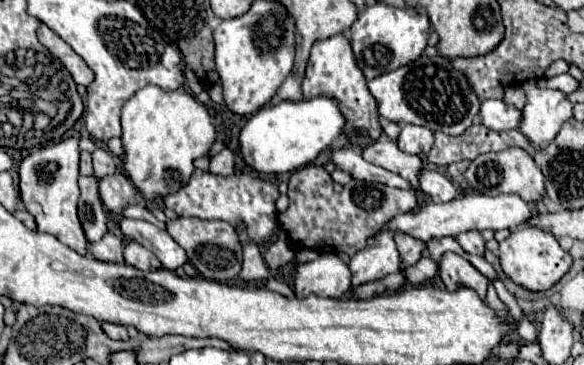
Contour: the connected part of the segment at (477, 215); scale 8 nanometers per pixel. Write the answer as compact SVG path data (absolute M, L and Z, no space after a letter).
M468 191L466 195L448 201L448 203L426 203L424 207L420 207L420 211L414 213L402 213L396 215L394 219L390 219L382 231L406 231L406 235L414 235L414 239L422 239L422 243L430 241L430 239L442 239L442 237L458 237L464 231L482 231L482 229L514 229L520 227L522 223L528 221L530 215L534 213L542 213L546 211L544 203L526 203L522 201L518 195L498 195L498 197L486 197L480 193L472 193Z

